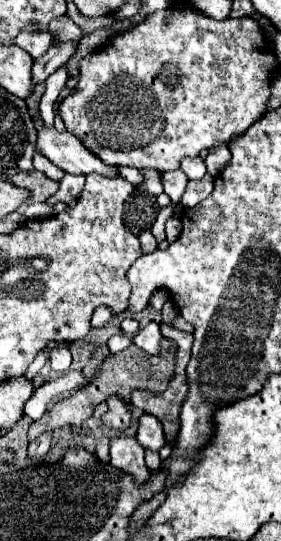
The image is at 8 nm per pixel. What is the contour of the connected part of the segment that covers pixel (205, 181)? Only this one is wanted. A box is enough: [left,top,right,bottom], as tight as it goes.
[176,174,214,211]

